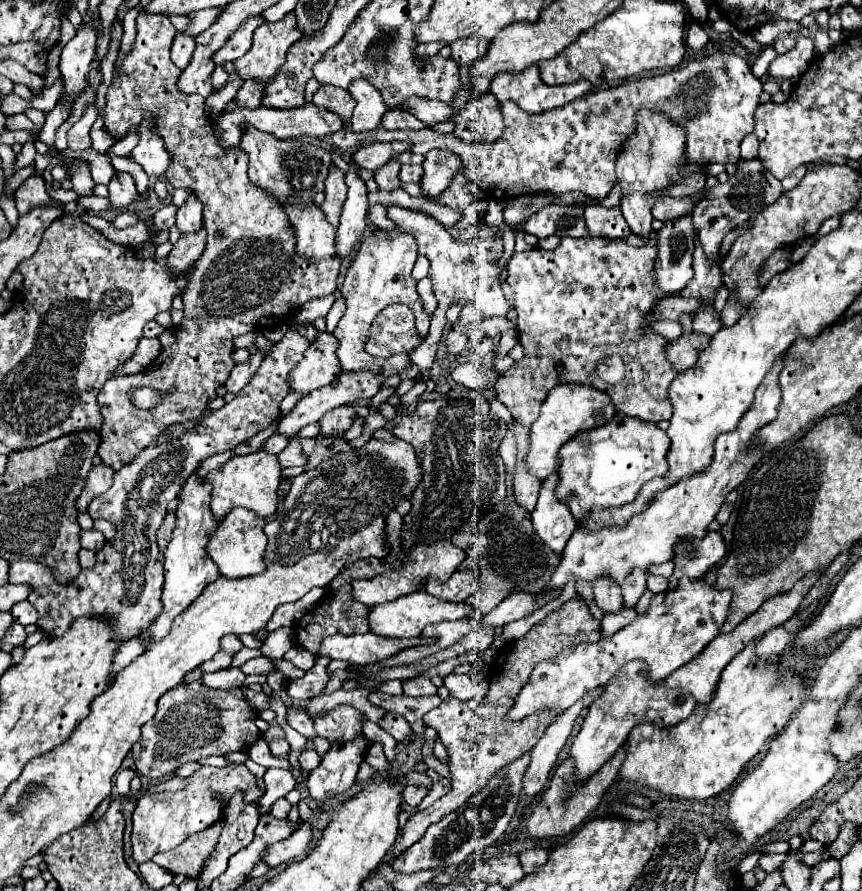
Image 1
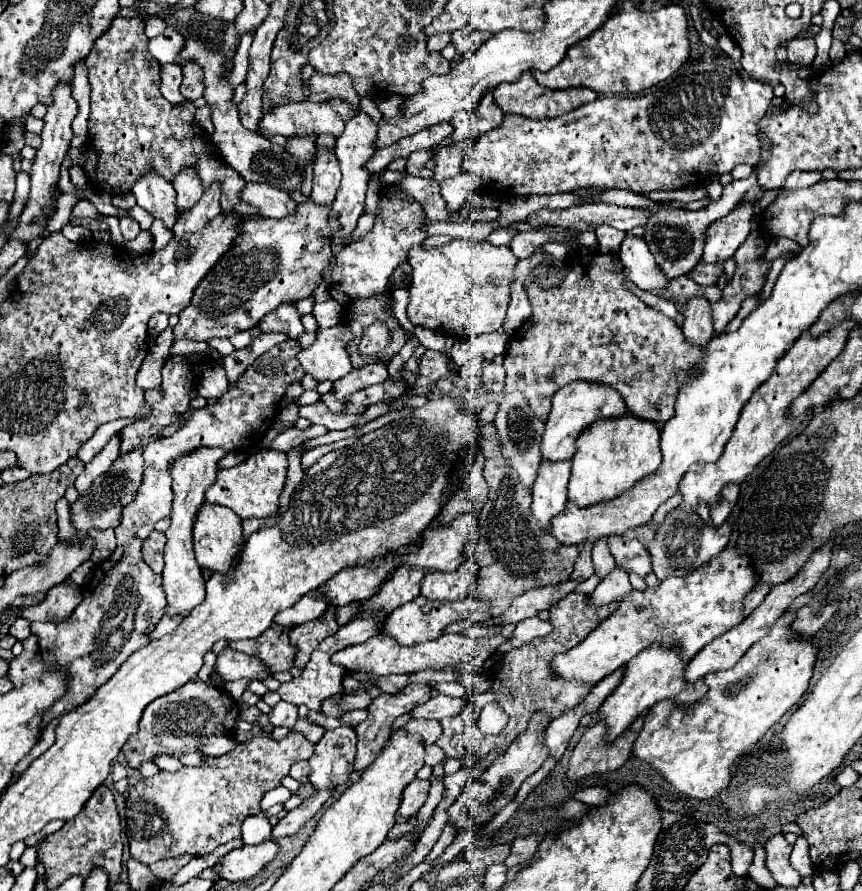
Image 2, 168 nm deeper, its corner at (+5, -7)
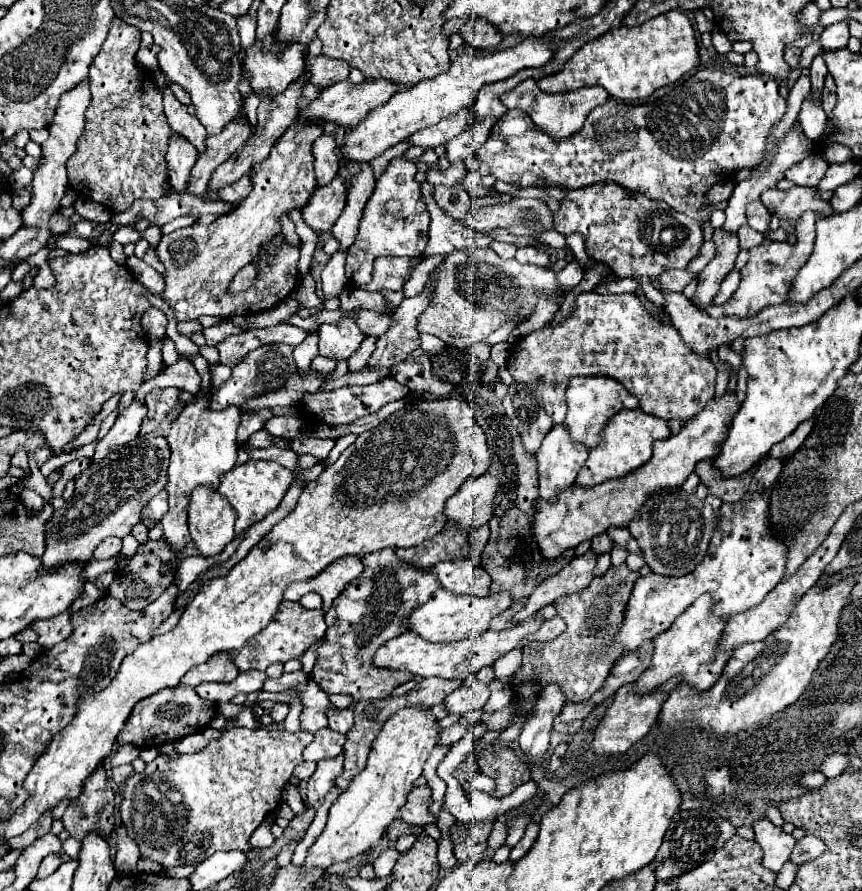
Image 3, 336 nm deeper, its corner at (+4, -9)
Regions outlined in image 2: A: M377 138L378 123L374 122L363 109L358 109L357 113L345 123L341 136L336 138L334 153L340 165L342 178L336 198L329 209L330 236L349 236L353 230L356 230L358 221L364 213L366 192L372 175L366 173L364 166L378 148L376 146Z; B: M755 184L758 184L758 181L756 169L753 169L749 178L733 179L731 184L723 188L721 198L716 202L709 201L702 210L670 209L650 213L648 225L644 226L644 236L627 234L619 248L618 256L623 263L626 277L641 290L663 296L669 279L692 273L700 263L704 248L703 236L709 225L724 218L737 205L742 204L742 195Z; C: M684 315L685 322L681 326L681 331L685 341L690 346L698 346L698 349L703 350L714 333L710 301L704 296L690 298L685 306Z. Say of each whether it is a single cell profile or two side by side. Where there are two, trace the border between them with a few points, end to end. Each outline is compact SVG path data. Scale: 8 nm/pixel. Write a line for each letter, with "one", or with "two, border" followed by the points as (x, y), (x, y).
A: one
B: two, border (644, 236), (644, 242), (654, 258), (657, 268), (668, 279)
C: one

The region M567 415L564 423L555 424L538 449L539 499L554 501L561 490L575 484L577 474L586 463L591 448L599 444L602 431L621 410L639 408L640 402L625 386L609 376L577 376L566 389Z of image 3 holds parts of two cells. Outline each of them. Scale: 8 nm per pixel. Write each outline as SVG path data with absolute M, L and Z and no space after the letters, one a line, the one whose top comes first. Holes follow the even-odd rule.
M577 376L570 379L566 389L567 415L564 419L573 440L585 444L588 449L599 444L602 431L614 415L621 410L639 408L640 402L625 386L609 376Z
M555 424L538 449L535 458L538 461L537 471L539 477L539 499L554 501L555 496L561 490L566 490L575 484L577 474L586 463L590 449L580 441L573 440L568 433L566 425Z

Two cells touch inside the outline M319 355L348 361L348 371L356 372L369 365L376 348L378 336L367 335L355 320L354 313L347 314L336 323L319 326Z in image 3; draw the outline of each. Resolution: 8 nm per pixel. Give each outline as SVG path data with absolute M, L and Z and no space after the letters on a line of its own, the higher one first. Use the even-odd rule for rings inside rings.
M354 313L345 315L336 323L322 324L317 331L319 355L330 356L337 361L350 359L367 335L358 327Z
M366 335L364 337L362 345L350 356L350 359L347 359L349 372L360 371L364 369L364 366L369 365L370 356L372 356L378 340L379 337L375 335Z

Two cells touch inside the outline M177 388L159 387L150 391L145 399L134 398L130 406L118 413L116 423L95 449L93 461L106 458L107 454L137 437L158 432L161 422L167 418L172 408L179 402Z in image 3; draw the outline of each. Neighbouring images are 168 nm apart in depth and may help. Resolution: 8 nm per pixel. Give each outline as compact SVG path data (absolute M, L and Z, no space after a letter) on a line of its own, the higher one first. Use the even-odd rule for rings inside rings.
M159 387L150 391L146 398L145 404L148 407L145 419L142 421L139 437L158 432L161 422L167 418L172 408L179 402L179 390L177 388Z
M134 398L130 402L130 406L126 406L122 412L118 413L118 418L116 418L116 423L112 429L97 444L93 461L103 460L110 451L121 448L139 437L142 421L145 419L146 413L148 413L148 407L145 404L145 399Z

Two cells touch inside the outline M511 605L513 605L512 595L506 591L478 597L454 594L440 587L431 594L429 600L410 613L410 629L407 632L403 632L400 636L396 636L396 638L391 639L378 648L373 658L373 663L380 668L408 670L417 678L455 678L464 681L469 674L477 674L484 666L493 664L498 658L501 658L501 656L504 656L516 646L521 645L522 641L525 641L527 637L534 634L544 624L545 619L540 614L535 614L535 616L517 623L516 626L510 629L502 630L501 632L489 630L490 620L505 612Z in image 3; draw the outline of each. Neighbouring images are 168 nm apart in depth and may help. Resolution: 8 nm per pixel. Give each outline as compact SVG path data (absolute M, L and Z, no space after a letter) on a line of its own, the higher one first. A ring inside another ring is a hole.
M440 587L431 594L429 600L410 613L410 630L419 634L427 642L445 643L467 640L488 631L490 620L505 612L511 605L513 605L512 595L506 591L478 597L454 594Z
M535 614L535 616L501 632L493 632L488 629L484 634L474 638L445 643L427 642L419 634L408 629L407 632L403 632L400 636L396 636L380 646L375 653L373 663L380 668L408 670L417 678L455 678L464 681L469 674L477 674L484 666L493 664L498 658L521 645L522 641L541 628L544 622L545 619L540 614Z

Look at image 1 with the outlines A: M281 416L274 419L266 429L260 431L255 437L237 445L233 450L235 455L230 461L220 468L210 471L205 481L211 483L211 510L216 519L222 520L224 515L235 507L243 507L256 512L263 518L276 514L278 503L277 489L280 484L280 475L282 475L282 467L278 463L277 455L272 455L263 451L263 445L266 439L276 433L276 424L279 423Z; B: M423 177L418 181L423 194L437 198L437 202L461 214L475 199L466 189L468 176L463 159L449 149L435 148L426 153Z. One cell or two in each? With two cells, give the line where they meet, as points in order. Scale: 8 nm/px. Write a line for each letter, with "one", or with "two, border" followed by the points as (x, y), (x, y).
A: two, border (262, 449), (248, 452), (235, 456)
B: two, border (462, 168), (457, 171), (448, 186), (437, 198)

